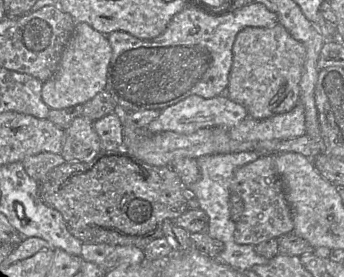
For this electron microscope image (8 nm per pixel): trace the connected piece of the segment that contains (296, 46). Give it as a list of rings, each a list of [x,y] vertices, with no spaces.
[[[278,23],[268,28],[242,29],[232,46],[227,97],[242,105],[253,119],[265,119],[292,110],[299,102],[299,82],[305,55],[304,46]]]

